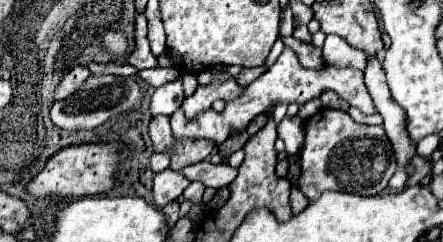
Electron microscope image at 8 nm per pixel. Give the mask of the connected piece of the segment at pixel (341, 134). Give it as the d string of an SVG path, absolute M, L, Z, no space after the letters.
M320 109L304 123L306 141L300 151L300 191L314 201L322 191L344 191L356 195L378 195L396 171L396 157L382 127L354 123L338 109Z

